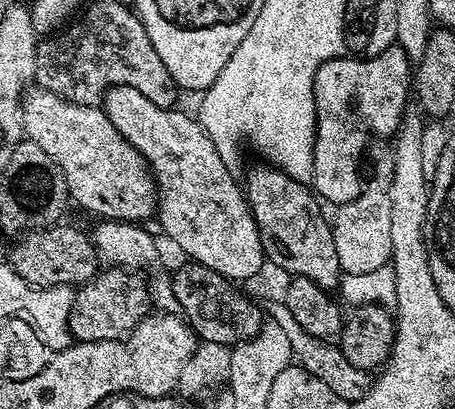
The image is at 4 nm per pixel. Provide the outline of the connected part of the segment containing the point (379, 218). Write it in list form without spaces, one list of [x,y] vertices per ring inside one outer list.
[[[385,160],[376,166],[376,175],[363,183],[363,190],[356,199],[338,206],[332,235],[338,248],[338,264],[344,274],[365,274],[388,266],[390,248],[390,184],[392,164]]]

